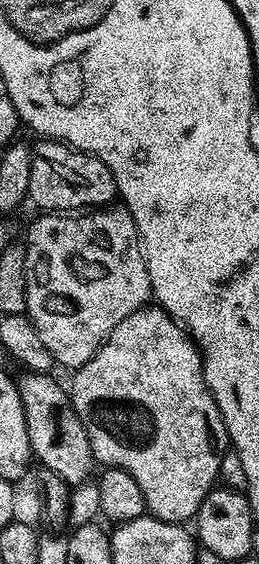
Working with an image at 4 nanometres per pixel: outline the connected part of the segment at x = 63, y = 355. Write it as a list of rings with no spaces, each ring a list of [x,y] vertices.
[[[105,207],[100,211],[85,211],[80,215],[62,215],[49,211],[29,229],[25,245],[27,259],[27,316],[37,328],[37,337],[58,366],[76,371],[94,357],[111,331],[137,309],[148,306],[153,288],[147,275],[141,236],[129,210]]]

